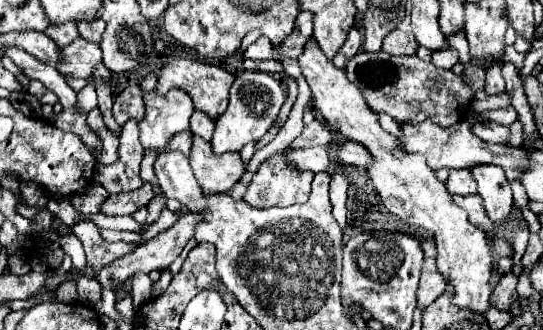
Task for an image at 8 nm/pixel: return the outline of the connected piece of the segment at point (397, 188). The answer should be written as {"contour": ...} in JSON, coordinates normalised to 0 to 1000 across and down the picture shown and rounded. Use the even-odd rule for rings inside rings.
{"contour":[[[567,115],[549,182],[556,224],[571,255],[578,321],[589,333],[597,364],[634,418],[670,436],[692,479],[692,497],[678,515],[678,527],[715,642],[799,709],[807,752],[807,818],[829,842],[829,861],[836,867],[836,921],[847,933],[873,933],[873,945],[891,952],[902,927],[906,891],[906,873],[899,867],[906,745],[895,703],[862,673],[862,648],[836,618],[829,582],[814,552],[807,552],[777,467],[744,461],[737,436],[729,436],[729,418],[700,388],[696,352],[674,315],[663,267],[637,236],[630,206],[615,200],[578,115]],[[748,521],[755,521],[755,533]]]}

